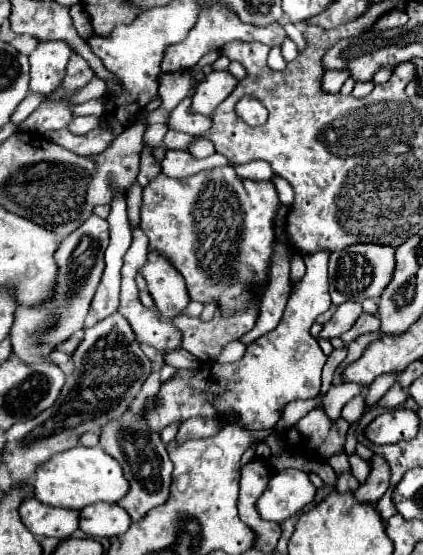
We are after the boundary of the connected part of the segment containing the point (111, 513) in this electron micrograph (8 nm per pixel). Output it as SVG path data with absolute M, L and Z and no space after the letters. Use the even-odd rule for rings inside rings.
M90 504L80 514L80 530L92 538L120 536L130 524L128 512L118 504Z

